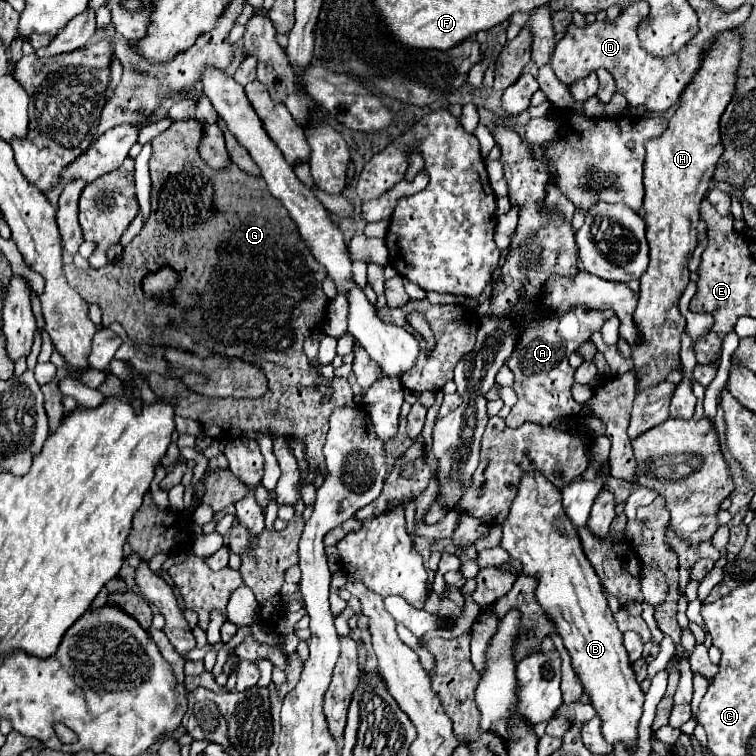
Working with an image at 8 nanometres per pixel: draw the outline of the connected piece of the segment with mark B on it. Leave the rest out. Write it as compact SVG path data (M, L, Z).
M539 472L523 474L519 480L517 496L515 496L501 528L503 528L501 548L507 550L511 558L521 560L525 574L533 574L539 578L537 600L543 606L543 610L549 616L553 616L553 622L559 630L559 636L563 638L563 644L571 654L573 670L577 672L577 678L583 684L585 694L591 698L591 704L595 706L597 714L603 720L601 730L605 734L605 740L611 744L625 742L625 744L637 746L637 724L643 714L645 696L635 680L635 672L633 672L631 662L627 658L627 652L623 648L623 634L617 630L615 618L613 618L613 614L607 606L607 598L603 594L603 586L601 586L591 562L585 558L585 552L581 548L581 542L577 538L577 530L575 530L573 522L569 522L569 516L565 514L565 510L561 506L561 490L555 488Z

